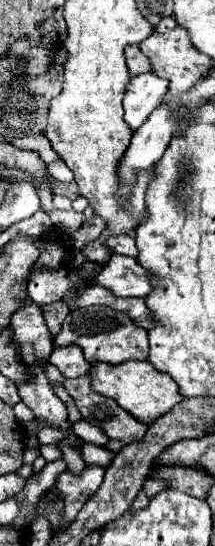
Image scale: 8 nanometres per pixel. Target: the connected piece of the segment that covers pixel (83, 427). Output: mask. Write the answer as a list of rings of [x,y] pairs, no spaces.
[[[80,420],[80,422],[72,424],[70,430],[72,430],[80,440],[84,440],[84,442],[94,442],[94,444],[98,444],[98,446],[106,446],[106,442],[110,440],[98,426],[88,424],[86,420]]]

